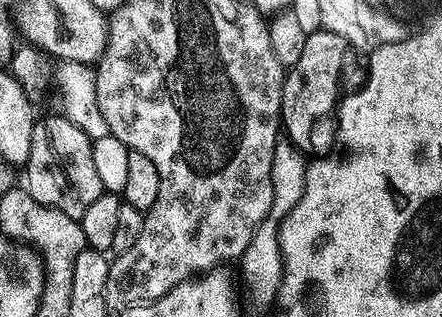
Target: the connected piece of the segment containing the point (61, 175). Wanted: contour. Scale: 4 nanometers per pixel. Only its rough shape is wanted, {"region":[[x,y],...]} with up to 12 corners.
{"region":[[35,120],[24,187],[80,219],[104,192],[92,138]]}

